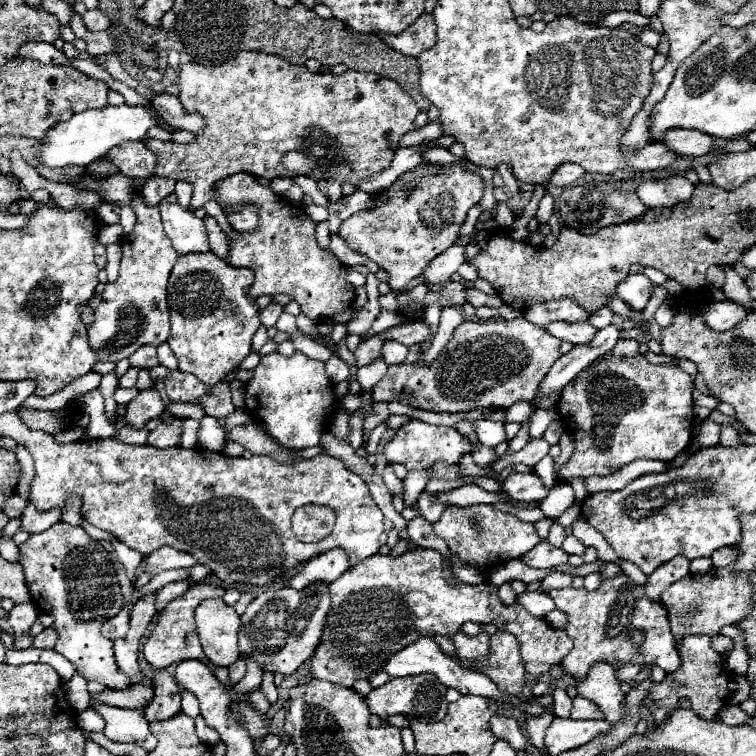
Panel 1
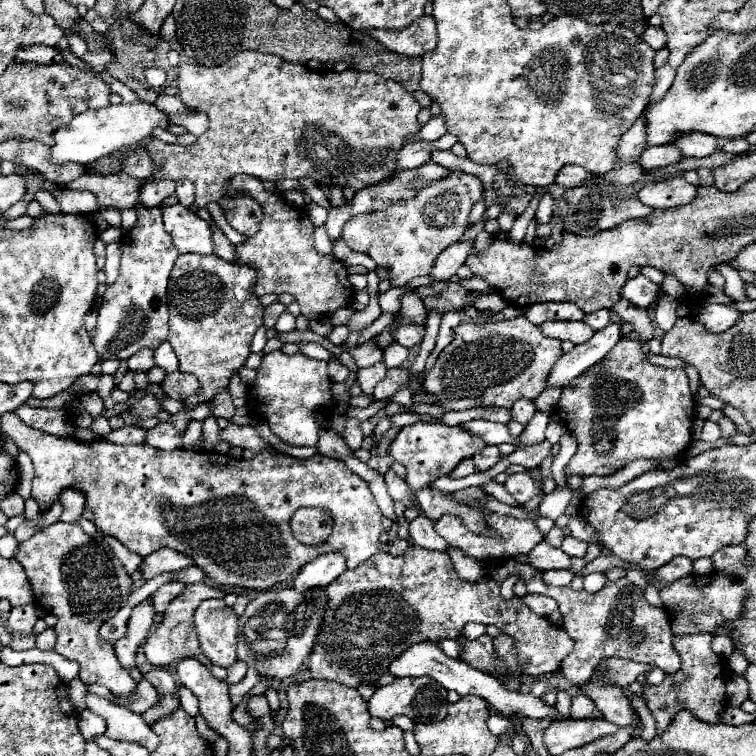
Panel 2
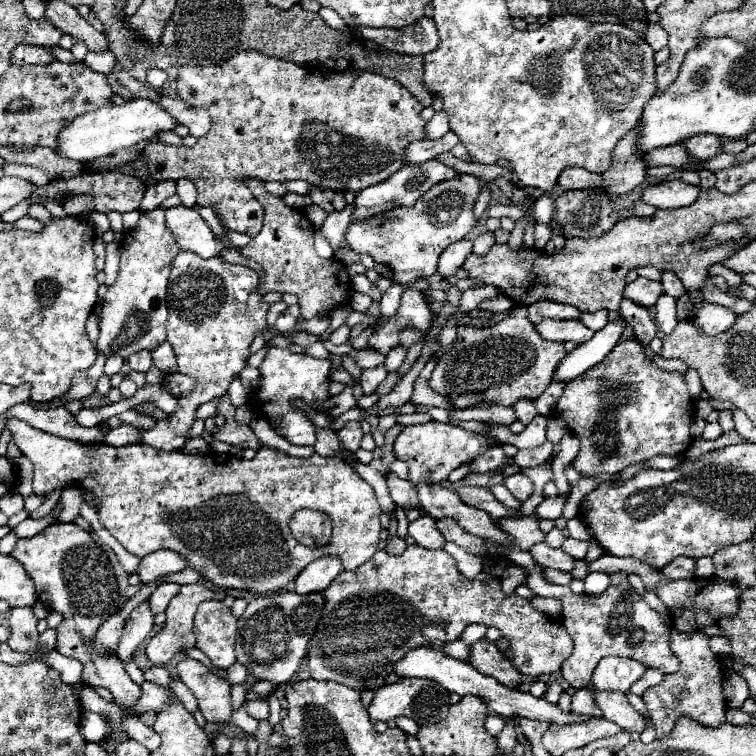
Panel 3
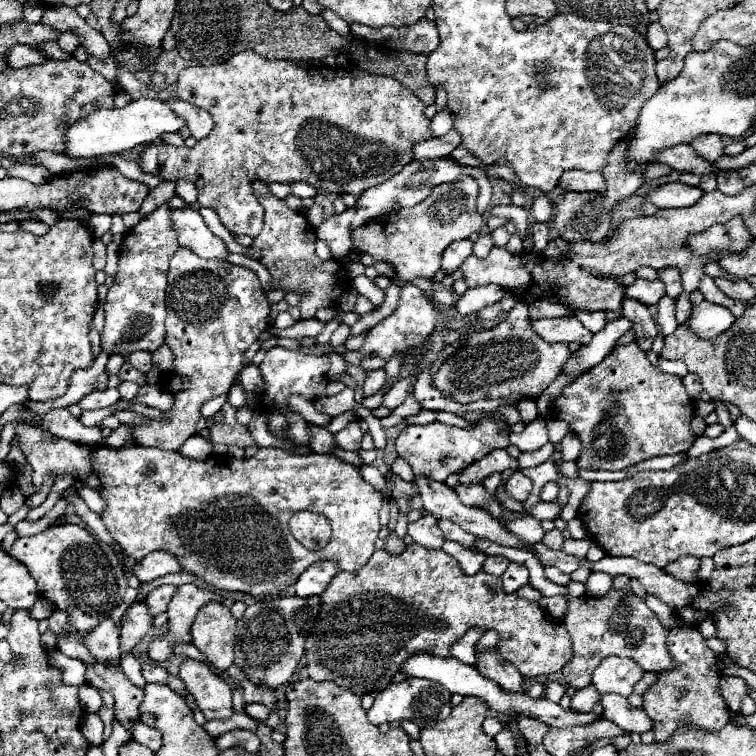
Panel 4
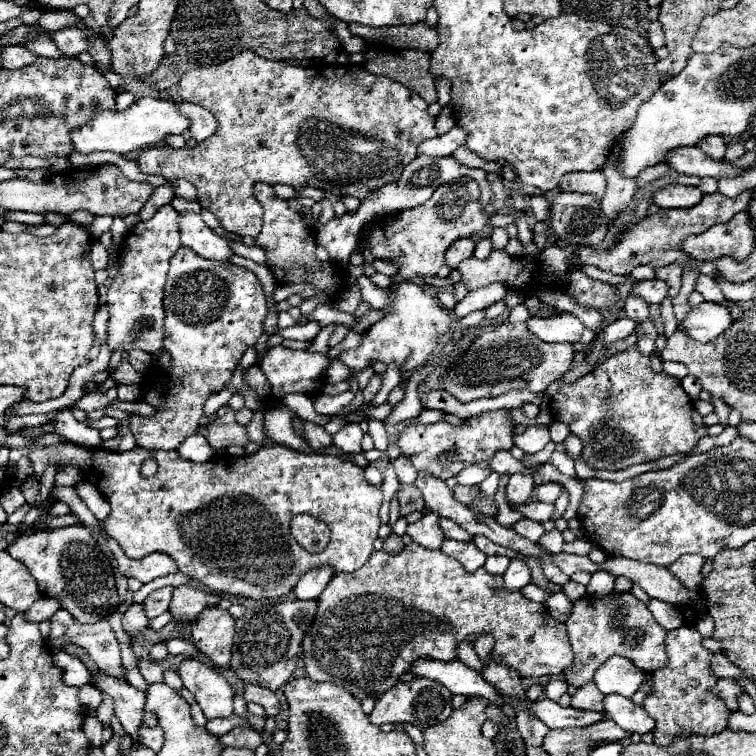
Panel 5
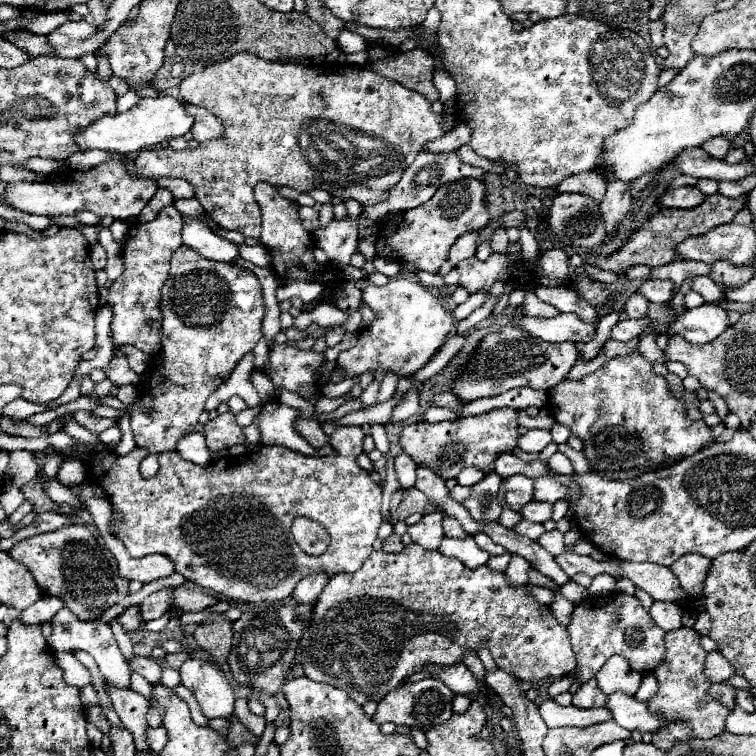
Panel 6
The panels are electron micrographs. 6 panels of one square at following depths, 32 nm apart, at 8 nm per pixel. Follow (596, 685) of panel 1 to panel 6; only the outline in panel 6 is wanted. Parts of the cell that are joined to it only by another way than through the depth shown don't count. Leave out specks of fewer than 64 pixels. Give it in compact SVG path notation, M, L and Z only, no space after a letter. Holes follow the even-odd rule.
M622 692L610 694L606 706L612 710L614 720L626 730L636 728L640 732L656 732L658 728L670 722L660 712L650 712L646 702L640 702L634 696L628 696Z

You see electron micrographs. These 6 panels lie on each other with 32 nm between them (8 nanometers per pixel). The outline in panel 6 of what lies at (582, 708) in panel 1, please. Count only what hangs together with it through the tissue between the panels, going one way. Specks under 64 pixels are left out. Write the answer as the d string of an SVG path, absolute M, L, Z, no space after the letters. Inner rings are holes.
M592 678L578 688L578 692L572 696L572 704L578 708L598 708L598 706L606 704L606 698L608 698L608 694L604 694L598 688L596 680Z

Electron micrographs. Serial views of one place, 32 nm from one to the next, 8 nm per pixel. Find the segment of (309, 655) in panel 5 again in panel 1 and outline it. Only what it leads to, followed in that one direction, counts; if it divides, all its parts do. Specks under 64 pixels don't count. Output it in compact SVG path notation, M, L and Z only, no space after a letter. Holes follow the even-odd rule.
M422 548L404 552L404 556L390 556L390 554L374 554L368 560L360 562L356 568L346 570L338 580L334 580L328 590L332 598L332 610L328 612L324 634L320 638L320 644L316 646L316 652L310 658L310 672L318 680L328 680L342 686L354 686L356 680L370 680L376 676L390 656L400 652L402 648L414 644L422 636L454 636L460 632L464 622L480 622L480 624L494 624L498 630L504 630L508 634L514 634L520 644L520 656L524 662L524 670L528 674L546 674L552 666L560 664L564 656L572 650L572 640L568 648L568 634L566 630L554 630L544 618L532 616L526 608L520 608L518 602L512 606L506 606L498 598L498 586L494 586L490 580L484 580L480 584L466 584L466 582L446 582L442 570L444 570L444 556L436 550L418 552Z

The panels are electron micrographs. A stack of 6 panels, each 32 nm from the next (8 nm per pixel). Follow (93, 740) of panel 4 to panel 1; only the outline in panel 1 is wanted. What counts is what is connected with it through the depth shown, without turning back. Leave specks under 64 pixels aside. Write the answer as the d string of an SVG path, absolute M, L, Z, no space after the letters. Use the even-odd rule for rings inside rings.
M88 708L78 714L78 728L84 732L102 732L104 718L98 712L92 712L92 708Z

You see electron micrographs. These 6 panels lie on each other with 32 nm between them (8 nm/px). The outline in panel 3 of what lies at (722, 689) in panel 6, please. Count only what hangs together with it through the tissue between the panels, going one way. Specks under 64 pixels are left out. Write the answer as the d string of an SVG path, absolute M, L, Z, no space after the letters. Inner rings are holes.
M738 674L726 676L722 680L722 688L724 688L724 698L728 702L728 708L740 708L742 702L750 696L746 680L742 676L738 676Z

